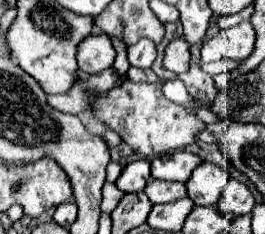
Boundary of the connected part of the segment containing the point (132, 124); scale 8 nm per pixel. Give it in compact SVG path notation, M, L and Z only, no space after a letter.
M124 81L106 95L100 95L92 111L108 129L120 133L122 141L126 141L136 153L142 153L144 157L148 157L150 153L170 151L196 143L198 133L206 129L206 125L192 111L162 95L162 81L156 83Z

